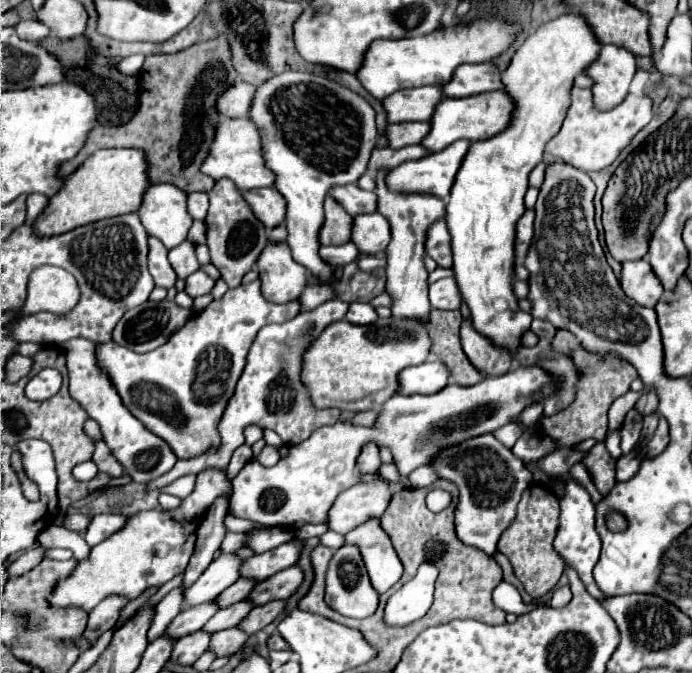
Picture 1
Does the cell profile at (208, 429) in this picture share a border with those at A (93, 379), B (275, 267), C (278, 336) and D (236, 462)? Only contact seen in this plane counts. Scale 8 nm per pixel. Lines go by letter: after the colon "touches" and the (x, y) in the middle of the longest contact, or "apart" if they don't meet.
A: touches (128, 409)
B: touches (269, 300)
C: touches (234, 388)
D: apart

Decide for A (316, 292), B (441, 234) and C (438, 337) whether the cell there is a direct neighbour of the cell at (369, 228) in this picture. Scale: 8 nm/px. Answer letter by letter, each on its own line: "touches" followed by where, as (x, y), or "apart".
A: apart
B: apart
C: apart

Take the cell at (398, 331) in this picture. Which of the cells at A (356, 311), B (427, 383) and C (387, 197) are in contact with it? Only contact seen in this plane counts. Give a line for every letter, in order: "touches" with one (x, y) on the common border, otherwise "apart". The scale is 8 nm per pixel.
A: touches (360, 324)
B: touches (404, 369)
C: touches (409, 318)

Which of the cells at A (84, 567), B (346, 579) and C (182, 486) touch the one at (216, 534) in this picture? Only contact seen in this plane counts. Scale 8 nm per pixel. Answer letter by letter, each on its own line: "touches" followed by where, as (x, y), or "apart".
A: touches (196, 531)
B: apart
C: apart

